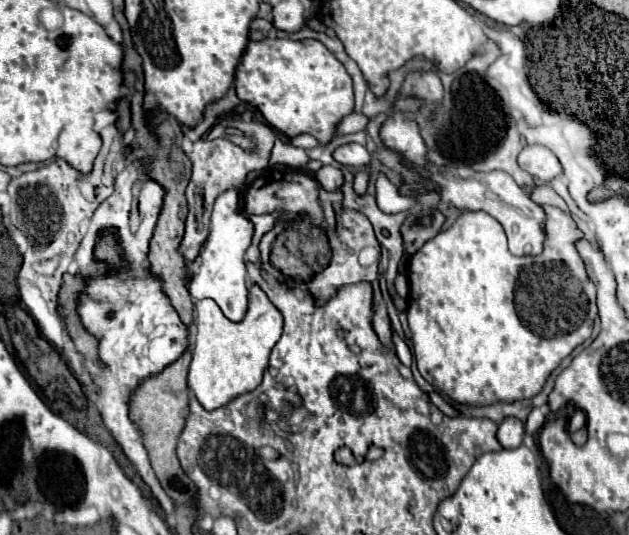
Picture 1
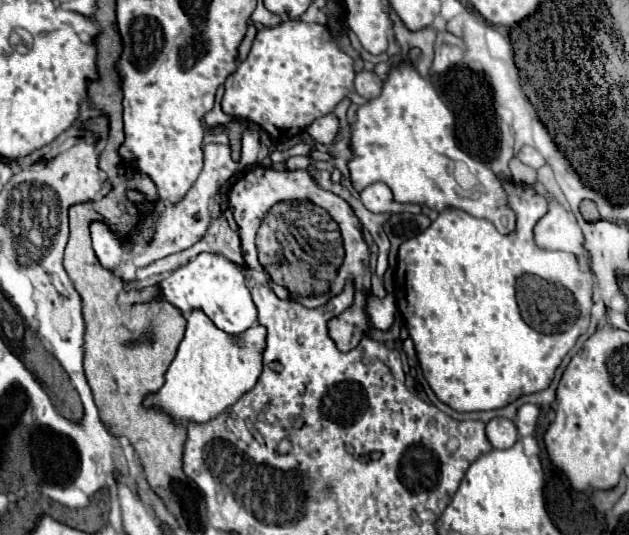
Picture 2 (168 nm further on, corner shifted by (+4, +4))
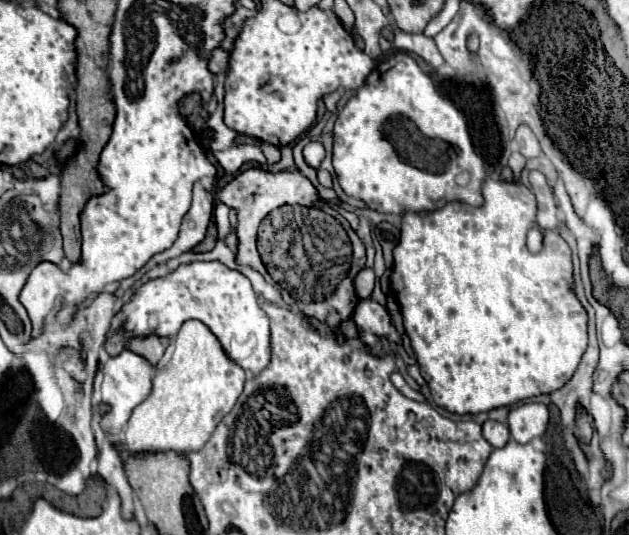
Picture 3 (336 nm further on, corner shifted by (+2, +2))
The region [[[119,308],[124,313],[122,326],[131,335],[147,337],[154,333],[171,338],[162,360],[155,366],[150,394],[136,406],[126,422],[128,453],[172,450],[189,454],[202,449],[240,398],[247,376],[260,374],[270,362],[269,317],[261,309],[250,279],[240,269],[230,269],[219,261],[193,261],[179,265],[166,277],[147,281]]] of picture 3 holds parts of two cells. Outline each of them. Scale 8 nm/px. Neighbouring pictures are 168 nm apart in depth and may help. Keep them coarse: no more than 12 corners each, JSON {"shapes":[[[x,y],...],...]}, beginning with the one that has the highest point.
{"shapes":[[[182,264],[122,303],[123,328],[175,338],[202,321],[258,375],[269,317],[240,269]],[[202,321],[171,339],[128,453],[202,449],[248,372]]]}

